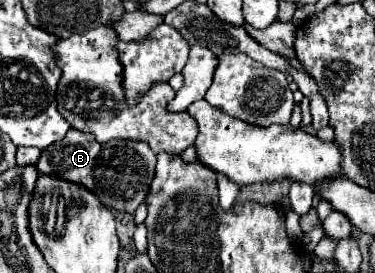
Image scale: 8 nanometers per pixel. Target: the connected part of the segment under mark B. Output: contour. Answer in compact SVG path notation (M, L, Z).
M69 129L69 133L49 145L37 161L37 169L45 175L55 175L65 181L81 183L91 193L99 197L99 201L107 209L127 211L133 213L141 201L145 201L149 193L149 185L153 181L157 155L149 149L145 143L135 141L109 141L109 143L97 143L95 137L89 137L89 133L79 133L77 129Z

